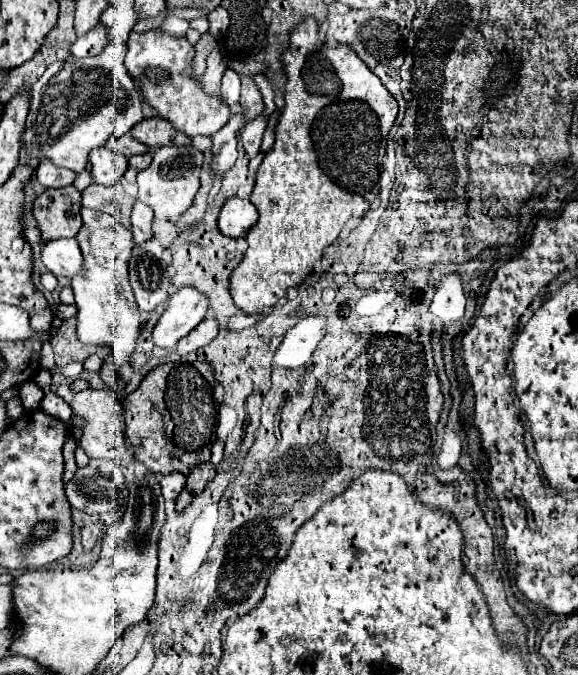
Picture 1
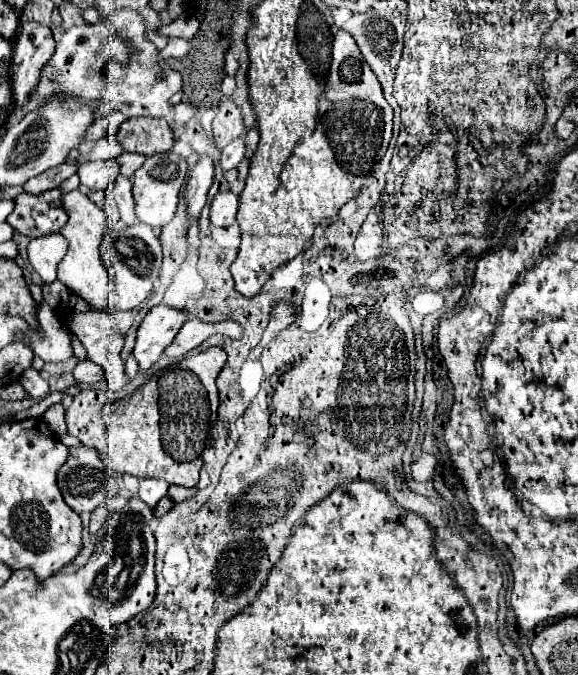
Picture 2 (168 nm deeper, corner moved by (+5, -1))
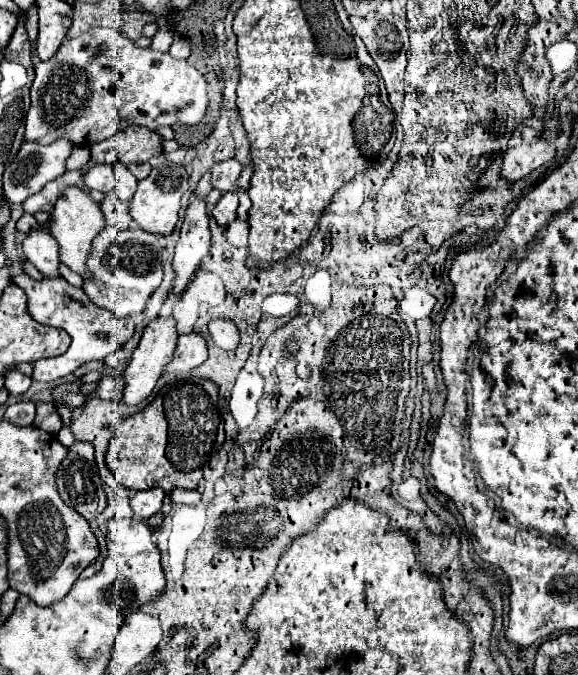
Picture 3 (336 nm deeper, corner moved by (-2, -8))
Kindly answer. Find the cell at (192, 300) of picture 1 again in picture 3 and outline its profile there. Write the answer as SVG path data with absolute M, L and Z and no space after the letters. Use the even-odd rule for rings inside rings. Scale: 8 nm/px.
M155 318L147 324L147 328L141 336L141 342L139 342L137 350L133 352L133 358L123 374L123 378L127 382L127 386L123 390L125 404L139 404L153 392L163 368L173 360L173 352L177 348L177 338L179 338L179 332L177 332L177 322L173 318Z

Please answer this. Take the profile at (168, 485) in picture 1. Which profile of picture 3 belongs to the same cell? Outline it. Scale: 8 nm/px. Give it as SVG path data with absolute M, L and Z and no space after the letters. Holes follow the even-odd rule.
M151 488L147 492L135 492L131 498L131 508L139 520L149 520L155 512L161 510L165 498L163 488Z

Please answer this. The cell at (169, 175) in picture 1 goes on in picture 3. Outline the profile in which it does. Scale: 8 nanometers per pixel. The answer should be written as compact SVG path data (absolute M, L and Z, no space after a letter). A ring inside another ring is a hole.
M169 164L169 166L159 166L159 168L153 168L151 174L139 182L139 188L131 200L131 208L129 208L129 214L131 218L147 232L151 234L163 234L163 236L169 236L173 230L175 230L175 224L177 224L177 214L179 214L179 206L181 206L181 196L183 192L189 188L187 186L187 172L183 166L175 166L175 164Z

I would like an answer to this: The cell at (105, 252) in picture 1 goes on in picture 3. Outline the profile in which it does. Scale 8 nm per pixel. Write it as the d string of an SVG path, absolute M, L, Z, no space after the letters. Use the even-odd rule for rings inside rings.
M65 188L63 194L59 196L53 212L51 212L53 224L51 224L51 236L59 242L59 254L61 254L61 262L65 266L69 266L73 272L77 272L79 276L83 276L85 280L89 280L93 274L87 268L87 260L91 256L91 248L93 248L93 238L103 230L105 226L105 218L103 212L99 208L99 204L95 204L89 196L89 192L79 190L79 188Z

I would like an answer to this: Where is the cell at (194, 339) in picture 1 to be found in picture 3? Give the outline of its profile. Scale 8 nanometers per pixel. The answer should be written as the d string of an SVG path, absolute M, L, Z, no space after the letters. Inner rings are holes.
M199 332L181 334L173 360L167 364L167 370L191 370L207 360L207 340Z

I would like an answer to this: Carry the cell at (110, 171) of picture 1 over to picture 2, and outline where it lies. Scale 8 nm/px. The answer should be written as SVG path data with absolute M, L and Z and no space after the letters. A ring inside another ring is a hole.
M114 159L88 161L88 163L80 165L80 169L78 169L80 183L88 185L94 191L104 191L118 177L118 173L120 173L118 163Z

